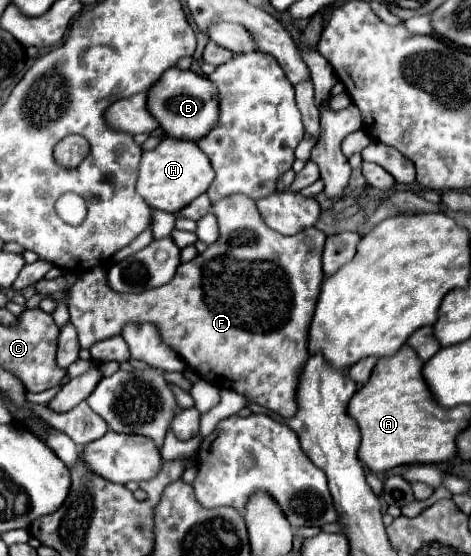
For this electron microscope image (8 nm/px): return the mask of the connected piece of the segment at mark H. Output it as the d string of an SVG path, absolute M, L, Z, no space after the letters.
M164 137L156 149L142 153L136 191L144 197L144 201L152 209L178 213L198 195L206 193L212 181L214 181L214 169L210 165L210 159L200 151L200 147L194 141Z

